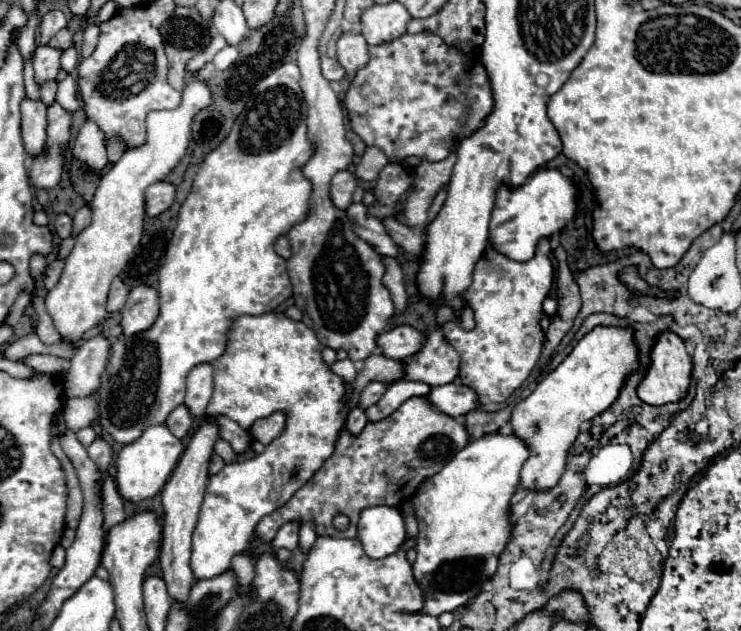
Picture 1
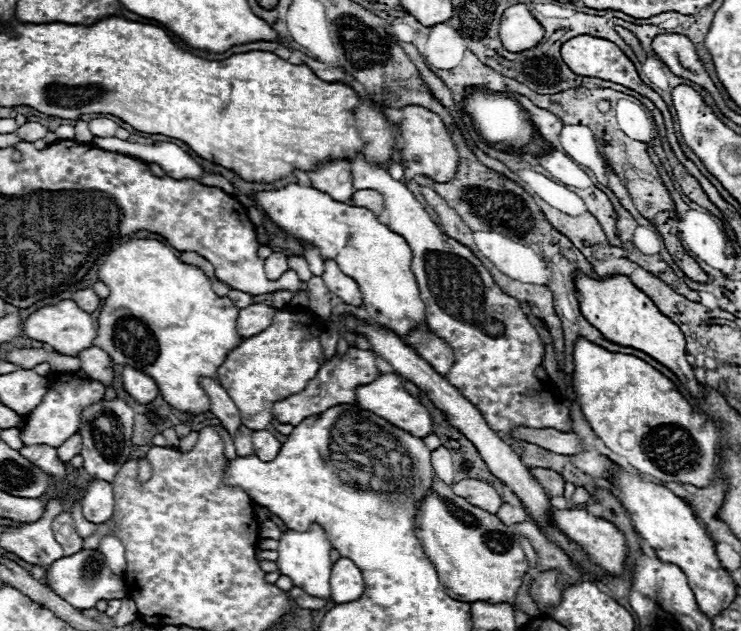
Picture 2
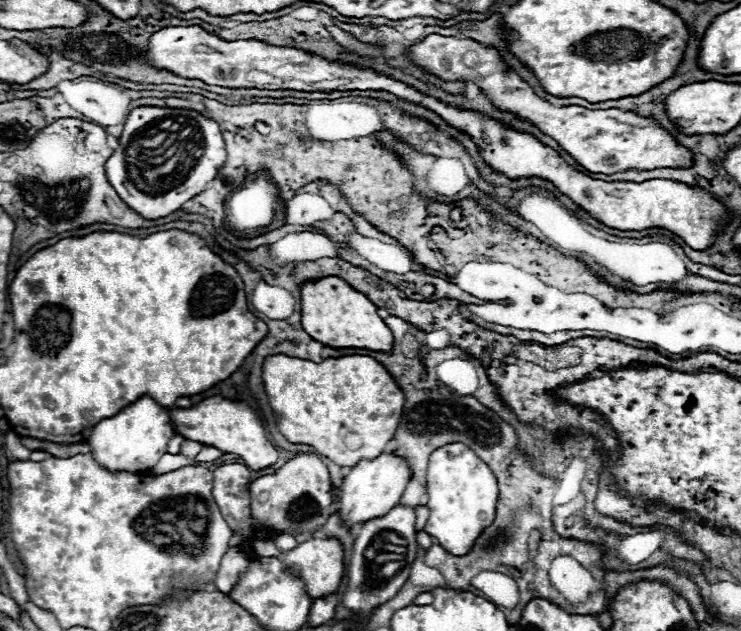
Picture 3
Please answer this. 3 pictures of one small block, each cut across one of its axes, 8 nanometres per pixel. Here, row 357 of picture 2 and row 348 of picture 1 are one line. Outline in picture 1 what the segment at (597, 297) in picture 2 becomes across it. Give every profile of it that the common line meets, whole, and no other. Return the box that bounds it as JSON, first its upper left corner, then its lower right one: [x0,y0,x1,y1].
[636,330,692,406]

